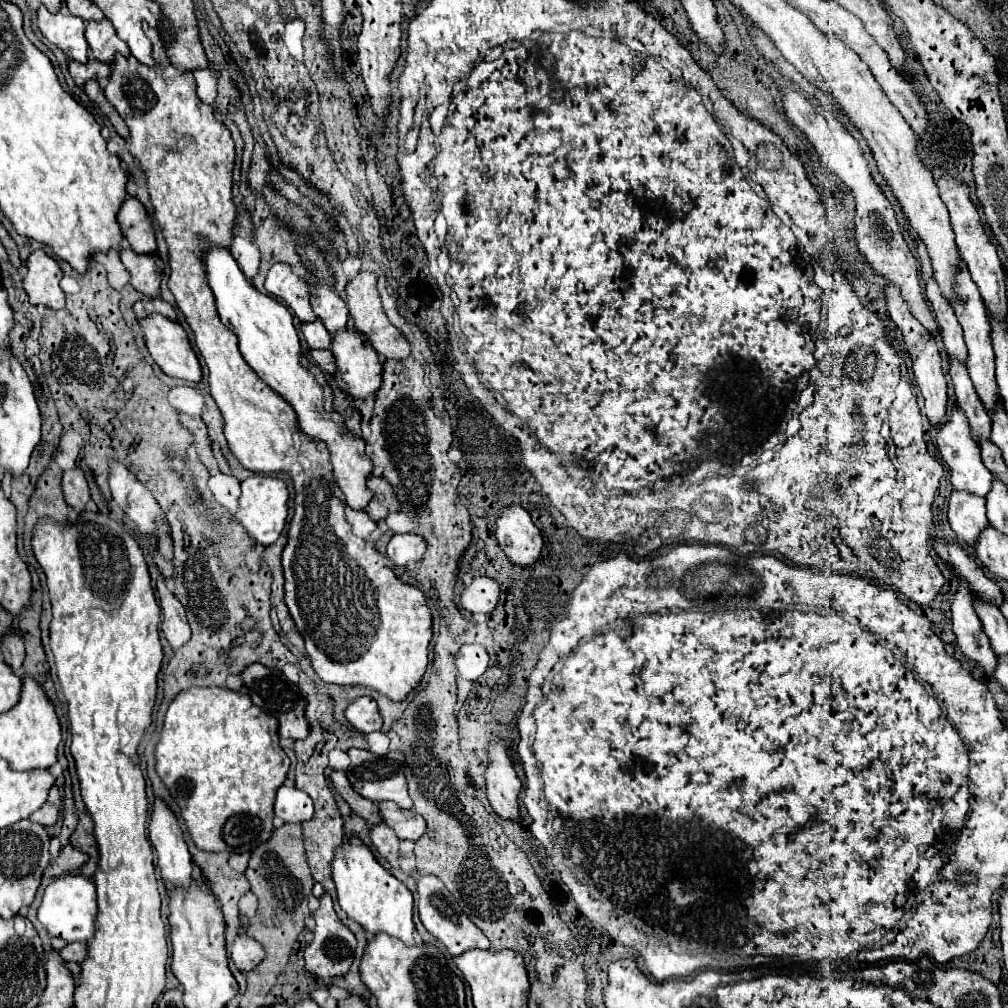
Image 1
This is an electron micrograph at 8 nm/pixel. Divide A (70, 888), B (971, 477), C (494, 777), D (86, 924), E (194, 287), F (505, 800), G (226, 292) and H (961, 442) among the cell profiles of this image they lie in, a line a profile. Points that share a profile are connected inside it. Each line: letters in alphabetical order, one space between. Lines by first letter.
A D
B H
C F
E
G

